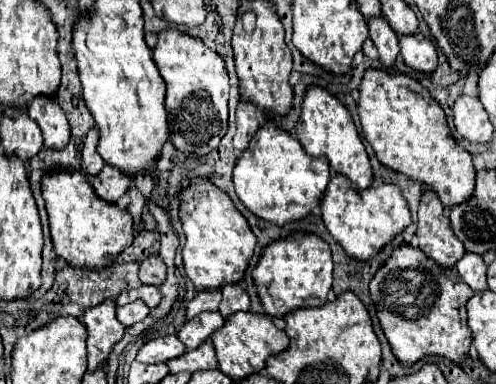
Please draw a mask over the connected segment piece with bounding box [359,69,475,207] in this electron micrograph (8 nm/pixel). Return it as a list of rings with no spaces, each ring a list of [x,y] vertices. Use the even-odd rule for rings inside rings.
[[[371,69],[363,77],[359,93],[361,127],[383,167],[427,185],[439,195],[443,207],[455,207],[471,199],[475,187],[471,153],[451,137],[443,109],[417,79]]]

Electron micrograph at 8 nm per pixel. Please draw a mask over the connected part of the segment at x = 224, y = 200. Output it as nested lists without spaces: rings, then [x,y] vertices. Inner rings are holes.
[[[195,179],[179,199],[179,217],[187,237],[187,243],[183,247],[183,265],[195,289],[207,291],[221,289],[227,283],[239,283],[257,245],[257,237],[249,229],[245,217],[235,209],[233,201],[209,179]]]

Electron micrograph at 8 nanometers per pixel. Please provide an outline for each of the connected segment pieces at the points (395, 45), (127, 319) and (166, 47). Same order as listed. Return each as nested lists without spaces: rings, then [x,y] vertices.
[[[377,17],[377,19],[369,19],[367,27],[369,27],[369,37],[373,39],[381,63],[385,67],[393,67],[395,59],[399,55],[399,37],[393,33],[393,29],[387,27],[389,23],[385,23],[385,17]]]
[[[135,301],[125,307],[117,307],[117,321],[125,327],[131,327],[131,325],[143,321],[147,317],[147,313],[149,313],[149,307],[145,307],[145,303]]]
[[[161,31],[153,51],[155,65],[167,83],[165,107],[169,113],[171,143],[185,153],[207,155],[213,151],[227,131],[227,99],[229,77],[223,57],[205,47],[201,39],[189,37],[181,31]]]

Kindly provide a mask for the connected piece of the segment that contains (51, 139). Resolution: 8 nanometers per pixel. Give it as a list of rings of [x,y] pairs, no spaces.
[[[51,97],[33,99],[33,103],[27,109],[27,115],[39,125],[45,147],[61,149],[69,143],[69,123],[55,99]]]

